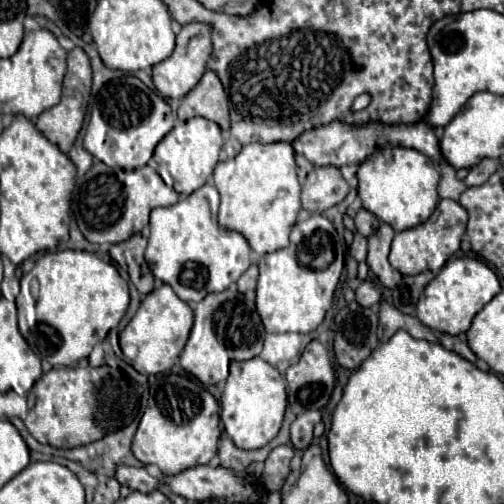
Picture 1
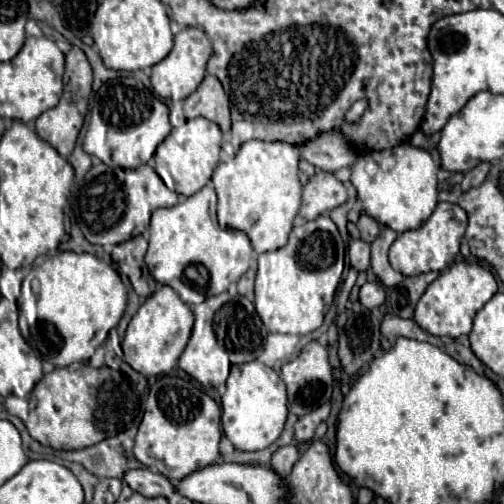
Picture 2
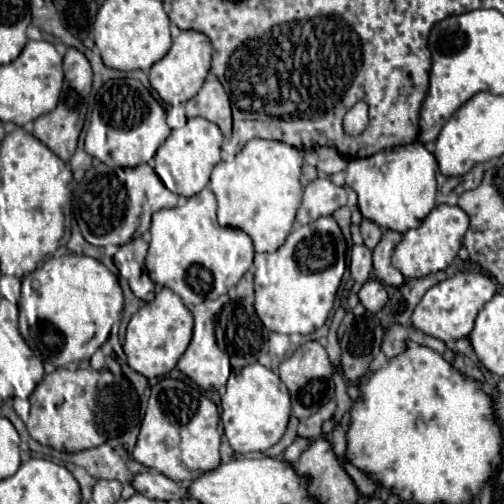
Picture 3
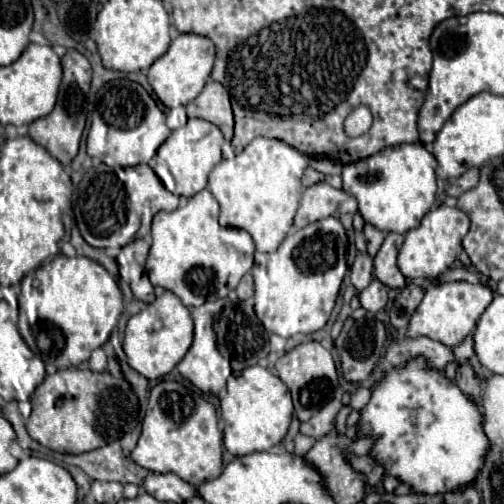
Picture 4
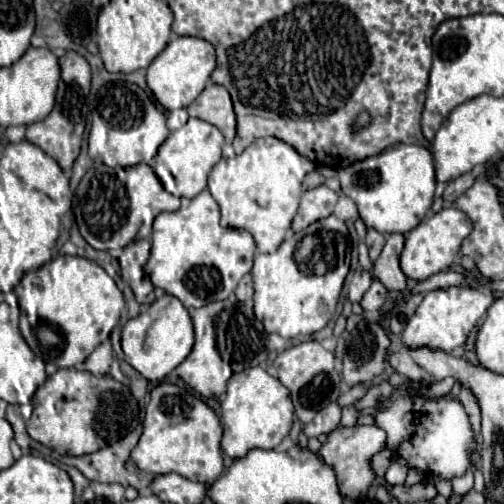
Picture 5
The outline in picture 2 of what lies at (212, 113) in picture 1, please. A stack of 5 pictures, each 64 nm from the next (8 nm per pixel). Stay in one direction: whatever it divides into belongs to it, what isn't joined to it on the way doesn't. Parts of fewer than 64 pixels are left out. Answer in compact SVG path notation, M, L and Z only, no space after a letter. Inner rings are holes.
M206 74L200 88L196 88L196 92L184 100L184 116L202 116L206 120L212 120L224 134L230 130L230 100L216 76Z

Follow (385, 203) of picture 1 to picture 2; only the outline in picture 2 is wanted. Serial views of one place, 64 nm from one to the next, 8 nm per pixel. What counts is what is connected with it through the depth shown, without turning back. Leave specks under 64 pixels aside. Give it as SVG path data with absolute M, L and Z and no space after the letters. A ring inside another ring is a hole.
M408 142L398 144L390 150L364 152L352 166L350 182L358 190L364 214L372 216L382 226L406 232L418 228L434 212L438 204L438 166L426 150L410 146Z

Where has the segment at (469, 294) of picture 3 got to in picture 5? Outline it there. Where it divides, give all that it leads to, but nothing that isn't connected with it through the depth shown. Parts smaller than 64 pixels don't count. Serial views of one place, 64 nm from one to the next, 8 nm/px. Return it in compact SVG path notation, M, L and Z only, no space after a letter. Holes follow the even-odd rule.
M450 286L450 288L432 290L424 296L412 320L406 324L402 332L402 342L408 348L430 346L430 348L442 348L446 352L452 352L454 348L464 346L470 330L476 326L480 318L484 318L492 302L494 296L488 290L480 290L472 286Z

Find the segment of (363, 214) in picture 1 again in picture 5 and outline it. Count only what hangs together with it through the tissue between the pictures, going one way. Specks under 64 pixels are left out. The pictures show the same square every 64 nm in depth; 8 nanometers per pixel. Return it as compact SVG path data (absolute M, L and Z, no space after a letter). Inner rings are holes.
M368 228L366 244L368 244L368 248L370 248L370 262L374 262L374 260L380 256L380 252L382 252L382 248L384 248L384 244L386 244L386 236L380 234L380 232L376 232L374 228Z

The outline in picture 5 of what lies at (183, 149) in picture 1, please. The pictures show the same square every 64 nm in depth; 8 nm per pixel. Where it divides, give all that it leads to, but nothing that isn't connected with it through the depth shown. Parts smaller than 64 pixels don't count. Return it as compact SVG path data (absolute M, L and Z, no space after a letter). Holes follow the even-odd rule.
M178 108L178 111L184 113L184 126L180 130L174 130L168 140L164 140L164 144L158 148L156 156L150 162L140 164L148 164L168 192L179 198L192 199L206 188L208 174L218 160L238 155L235 155L232 144L226 142L224 134L216 126L190 116L186 108Z

